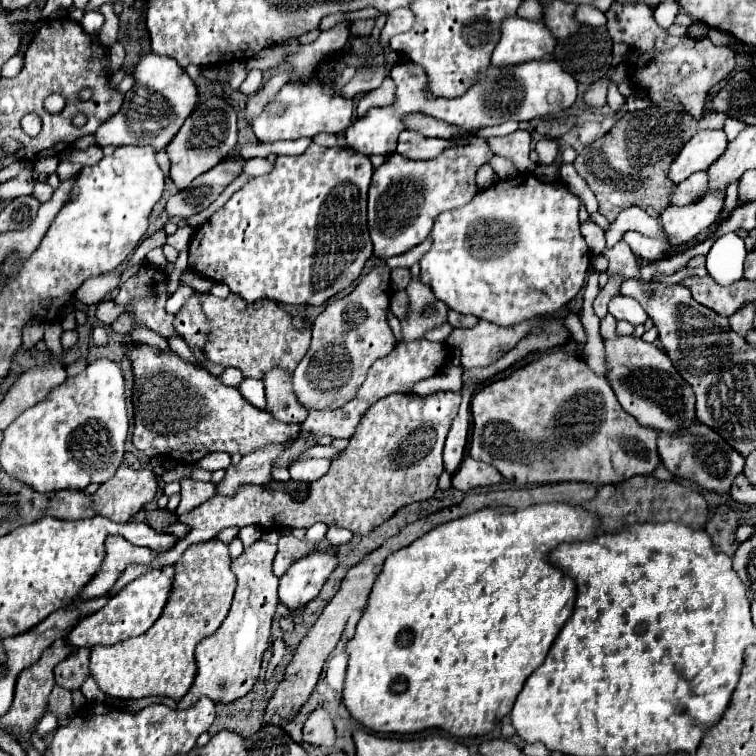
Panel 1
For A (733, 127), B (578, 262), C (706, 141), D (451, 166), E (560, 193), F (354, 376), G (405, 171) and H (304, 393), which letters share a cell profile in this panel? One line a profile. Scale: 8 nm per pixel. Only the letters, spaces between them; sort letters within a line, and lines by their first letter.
A
B E
C
D G
F H

